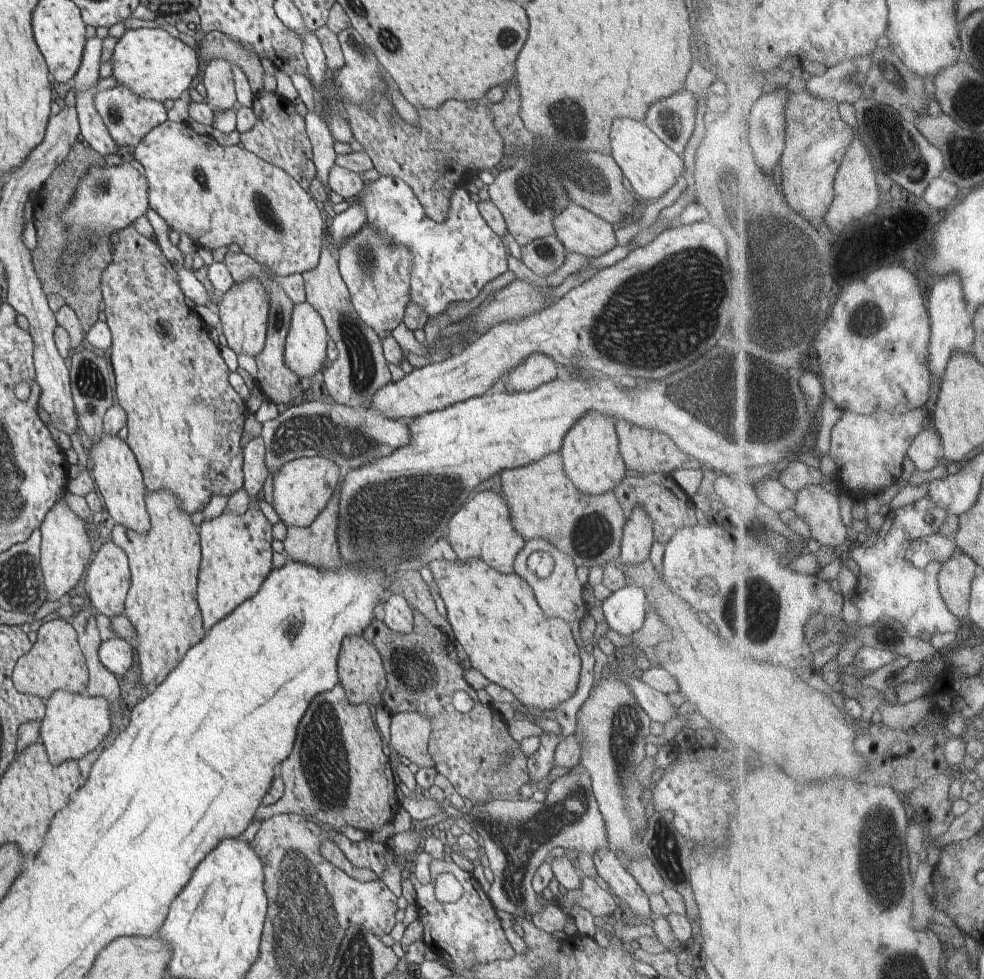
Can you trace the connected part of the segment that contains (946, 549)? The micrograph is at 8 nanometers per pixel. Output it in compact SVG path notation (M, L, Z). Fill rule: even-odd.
M941 532L933 535L923 536L921 539L916 539L913 546L909 550L909 558L921 568L926 568L932 561L948 562L958 551L958 543L954 546L954 542Z

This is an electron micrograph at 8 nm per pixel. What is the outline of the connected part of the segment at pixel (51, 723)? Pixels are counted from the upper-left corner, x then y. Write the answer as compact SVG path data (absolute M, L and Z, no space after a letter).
M58 689L45 701L45 715L40 724L40 740L53 765L69 760L79 761L102 745L112 734L111 704L104 696L92 696L86 692L71 693Z

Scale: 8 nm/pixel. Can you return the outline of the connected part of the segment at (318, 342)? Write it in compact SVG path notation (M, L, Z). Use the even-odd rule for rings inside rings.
M308 302L295 304L285 340L286 366L299 378L312 378L327 363L329 334L319 312Z

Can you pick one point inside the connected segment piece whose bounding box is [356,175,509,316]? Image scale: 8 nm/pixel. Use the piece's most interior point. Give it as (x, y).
(453, 260)

